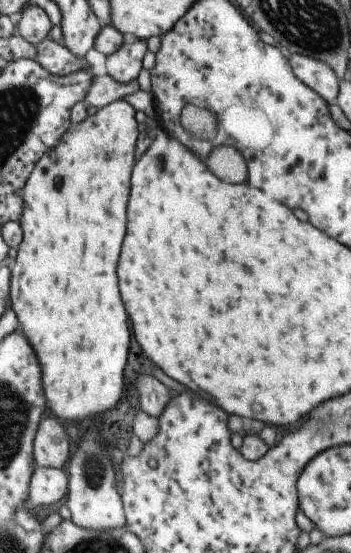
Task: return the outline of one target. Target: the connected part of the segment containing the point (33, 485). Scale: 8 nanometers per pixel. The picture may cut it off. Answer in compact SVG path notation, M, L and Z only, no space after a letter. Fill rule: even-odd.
M35 466L29 478L28 496L22 503L24 509L56 504L67 491L67 476L61 469Z

